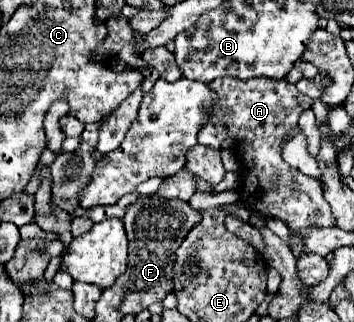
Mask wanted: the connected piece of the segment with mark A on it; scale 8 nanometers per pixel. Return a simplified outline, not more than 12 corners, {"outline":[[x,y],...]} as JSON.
{"outline":[[218,78],[199,144],[238,138],[240,200],[288,228],[336,226],[316,178],[282,160],[313,99]]}

